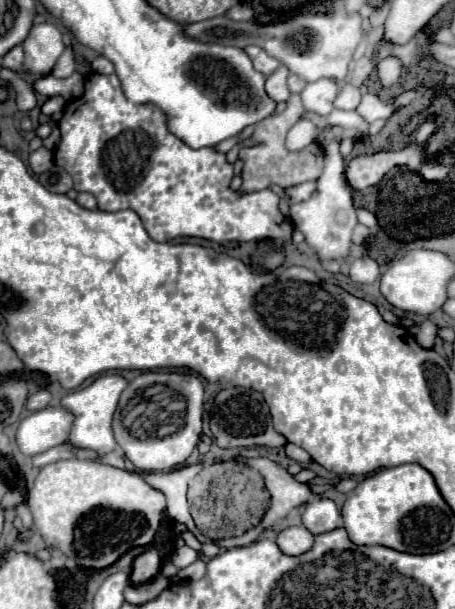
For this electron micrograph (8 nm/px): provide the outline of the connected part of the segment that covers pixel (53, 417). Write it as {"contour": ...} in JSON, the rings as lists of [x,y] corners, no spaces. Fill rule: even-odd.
{"contour":[[[50,406],[26,416],[16,430],[16,442],[22,454],[36,456],[52,446],[64,444],[70,434],[70,412],[62,406]]]}

